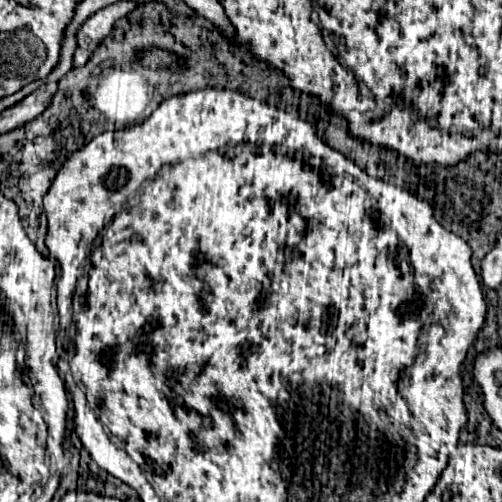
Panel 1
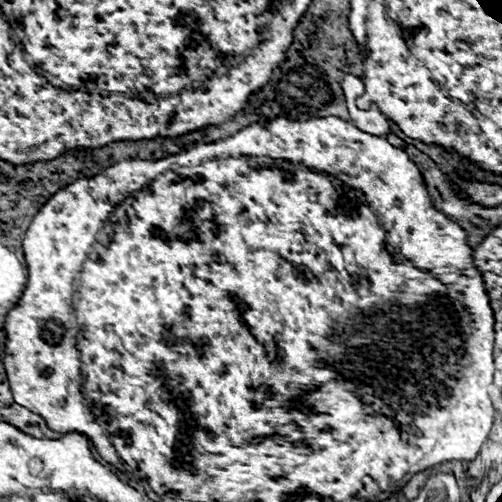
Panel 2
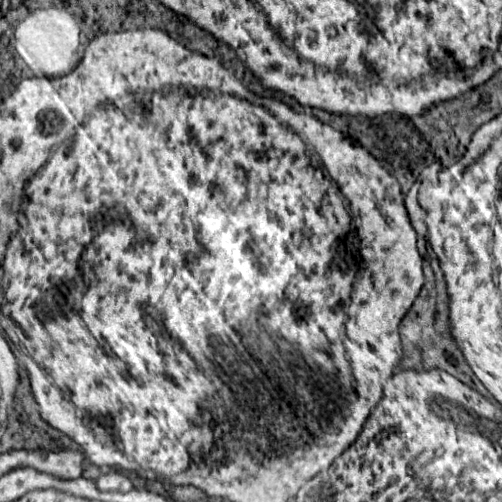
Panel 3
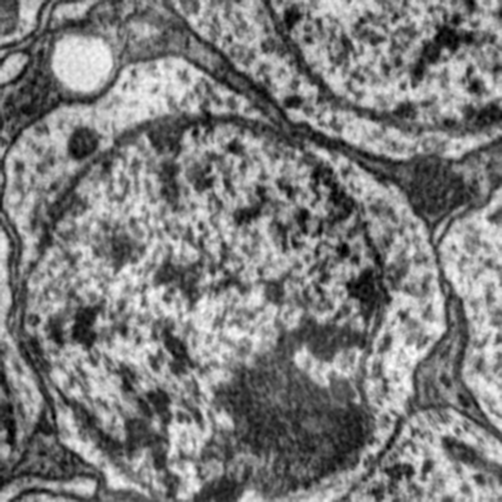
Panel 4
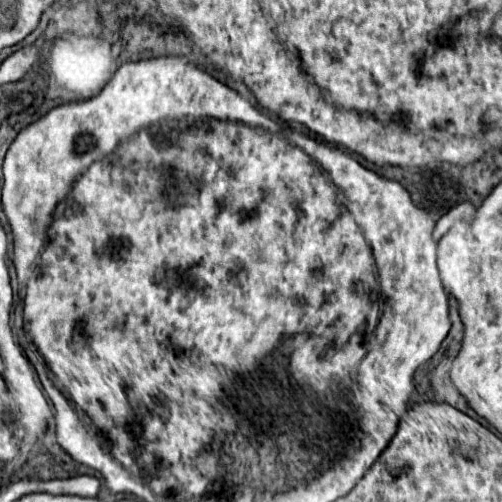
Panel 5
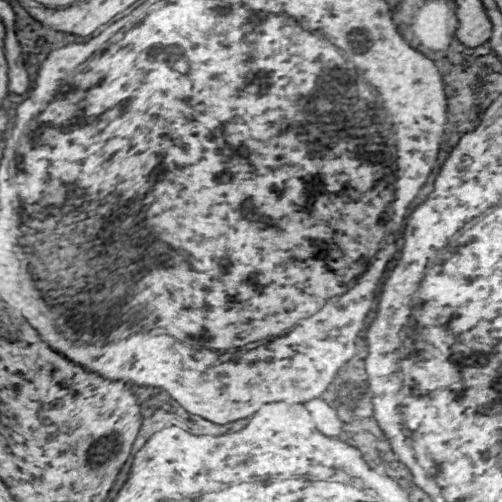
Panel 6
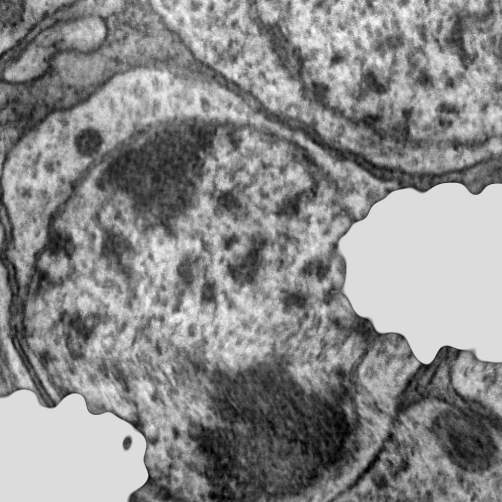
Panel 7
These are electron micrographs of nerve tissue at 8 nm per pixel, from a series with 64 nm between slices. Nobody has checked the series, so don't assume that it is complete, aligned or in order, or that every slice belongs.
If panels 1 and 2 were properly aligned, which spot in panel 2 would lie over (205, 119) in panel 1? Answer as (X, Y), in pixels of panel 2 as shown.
(66, 227)

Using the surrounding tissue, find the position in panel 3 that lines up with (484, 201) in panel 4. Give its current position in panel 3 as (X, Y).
(455, 158)

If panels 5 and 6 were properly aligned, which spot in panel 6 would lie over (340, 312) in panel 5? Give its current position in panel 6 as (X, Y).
(218, 311)

